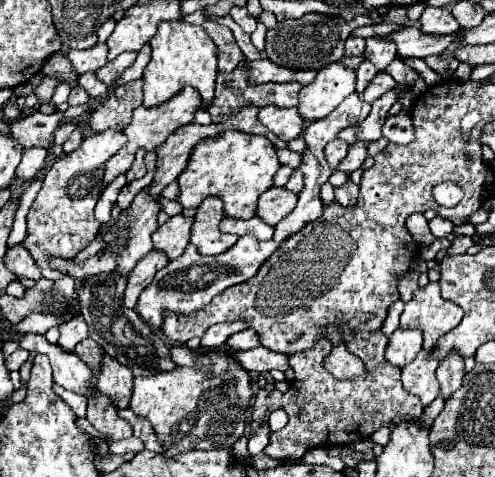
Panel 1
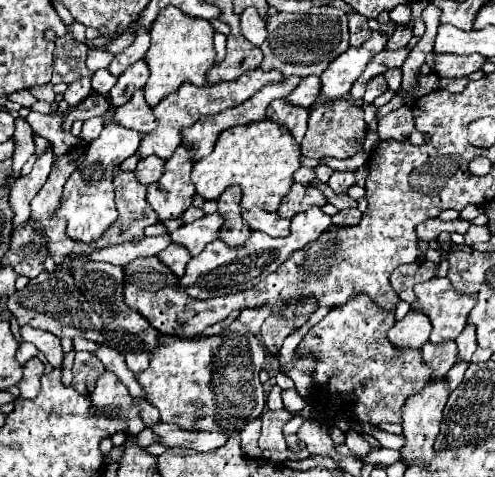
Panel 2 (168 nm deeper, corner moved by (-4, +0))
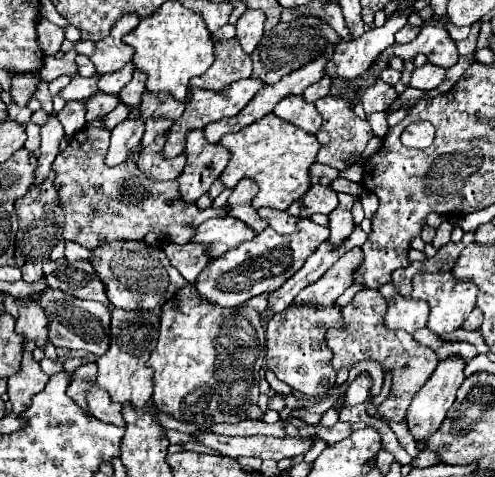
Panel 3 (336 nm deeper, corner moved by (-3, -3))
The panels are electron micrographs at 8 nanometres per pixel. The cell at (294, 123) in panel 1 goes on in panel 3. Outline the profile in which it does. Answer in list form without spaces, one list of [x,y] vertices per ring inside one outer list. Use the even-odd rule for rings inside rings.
[[[288,96],[280,100],[274,108],[274,114],[282,120],[288,120],[290,124],[306,130],[308,134],[316,134],[322,126],[322,116],[318,114],[316,106],[310,102],[304,102],[302,96]]]

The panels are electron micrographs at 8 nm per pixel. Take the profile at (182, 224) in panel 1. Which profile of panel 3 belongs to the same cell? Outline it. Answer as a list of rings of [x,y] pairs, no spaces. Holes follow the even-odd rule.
[[[212,218],[202,222],[196,228],[194,242],[202,242],[208,246],[210,256],[226,254],[228,250],[234,250],[234,246],[240,246],[242,242],[250,242],[256,236],[256,232],[240,222],[238,218]]]

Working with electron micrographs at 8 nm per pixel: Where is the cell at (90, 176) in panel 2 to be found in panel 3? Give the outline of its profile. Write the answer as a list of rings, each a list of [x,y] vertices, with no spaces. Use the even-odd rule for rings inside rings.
[[[128,118],[112,130],[110,150],[106,156],[108,166],[118,166],[128,158],[132,146],[138,146],[144,136],[144,120],[142,118]]]

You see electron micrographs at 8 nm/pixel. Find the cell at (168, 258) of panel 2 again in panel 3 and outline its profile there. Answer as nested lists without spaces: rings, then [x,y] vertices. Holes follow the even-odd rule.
[[[190,242],[190,244],[160,244],[160,248],[166,252],[170,264],[188,280],[194,282],[196,276],[200,274],[200,270],[204,270],[204,266],[208,266],[208,262],[212,260],[212,256],[208,256],[208,250],[204,244],[198,242]]]

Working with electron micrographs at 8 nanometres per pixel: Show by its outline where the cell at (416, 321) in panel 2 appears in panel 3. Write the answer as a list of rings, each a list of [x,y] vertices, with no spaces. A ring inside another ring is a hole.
[[[396,294],[390,302],[388,302],[388,310],[384,316],[384,324],[392,330],[406,330],[406,332],[414,332],[418,328],[424,328],[428,322],[428,302],[424,300],[416,300],[410,296],[400,296]]]

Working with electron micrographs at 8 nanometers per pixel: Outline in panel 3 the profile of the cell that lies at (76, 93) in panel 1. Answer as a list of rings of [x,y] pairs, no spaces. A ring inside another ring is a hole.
[[[98,74],[90,76],[90,78],[82,78],[82,76],[72,76],[70,84],[60,92],[64,100],[88,100],[90,96],[94,96],[98,92]]]

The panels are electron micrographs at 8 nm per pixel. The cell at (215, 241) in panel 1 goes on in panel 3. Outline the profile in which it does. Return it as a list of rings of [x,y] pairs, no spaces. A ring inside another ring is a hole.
[[[250,178],[240,180],[238,186],[232,190],[232,196],[228,198],[228,208],[230,208],[228,216],[248,222],[250,228],[262,232],[264,228],[268,228],[268,222],[264,222],[264,218],[258,218],[258,210],[252,206],[252,198],[256,194],[258,194],[256,182],[252,182]]]

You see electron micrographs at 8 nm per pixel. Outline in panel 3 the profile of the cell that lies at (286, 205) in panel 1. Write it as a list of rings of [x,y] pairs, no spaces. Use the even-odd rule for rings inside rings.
[[[314,184],[302,200],[294,202],[288,212],[292,216],[298,216],[298,218],[310,218],[312,214],[320,212],[320,214],[330,214],[334,208],[338,206],[338,196],[336,192],[330,188],[330,186],[320,186],[320,184]]]

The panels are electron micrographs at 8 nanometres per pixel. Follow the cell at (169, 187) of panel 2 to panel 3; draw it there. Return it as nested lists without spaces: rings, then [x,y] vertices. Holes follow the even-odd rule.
[[[190,130],[186,134],[186,166],[180,174],[180,194],[186,202],[196,202],[204,192],[210,190],[212,182],[220,178],[230,162],[230,150],[220,144],[210,144],[204,130]]]

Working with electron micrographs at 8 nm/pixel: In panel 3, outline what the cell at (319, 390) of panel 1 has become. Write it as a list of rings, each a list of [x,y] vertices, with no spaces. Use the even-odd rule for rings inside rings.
[[[362,290],[354,296],[354,300],[344,306],[342,310],[346,326],[342,330],[328,330],[326,342],[334,352],[334,370],[340,368],[352,368],[356,362],[372,358],[378,360],[384,368],[384,372],[392,372],[394,384],[390,396],[378,406],[380,414],[388,420],[402,422],[406,416],[406,408],[410,406],[414,394],[428,382],[432,372],[438,364],[438,354],[432,348],[426,348],[418,344],[410,334],[404,334],[404,330],[388,330],[384,326],[384,314],[386,314],[386,298],[378,290]]]

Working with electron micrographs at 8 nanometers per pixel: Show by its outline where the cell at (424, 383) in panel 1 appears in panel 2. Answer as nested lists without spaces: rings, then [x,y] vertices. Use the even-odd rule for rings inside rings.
[[[427,341],[423,345],[423,361],[433,369],[431,379],[443,379],[447,371],[455,365],[457,345],[455,341],[443,341],[439,345]]]

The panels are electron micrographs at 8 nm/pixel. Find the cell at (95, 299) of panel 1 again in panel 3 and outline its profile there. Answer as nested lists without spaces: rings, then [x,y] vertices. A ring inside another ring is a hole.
[[[66,258],[46,260],[42,270],[50,288],[62,290],[80,300],[98,300],[112,312],[114,306],[108,302],[104,284],[96,276],[90,262],[86,260],[68,262]]]

